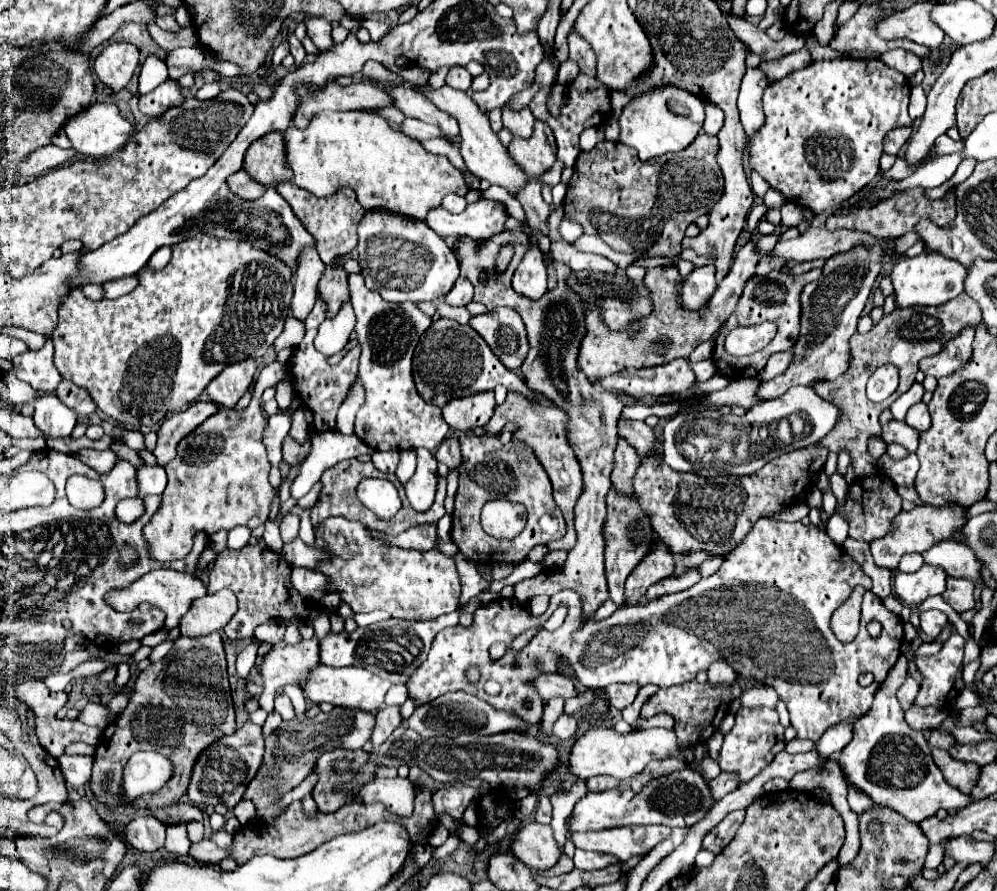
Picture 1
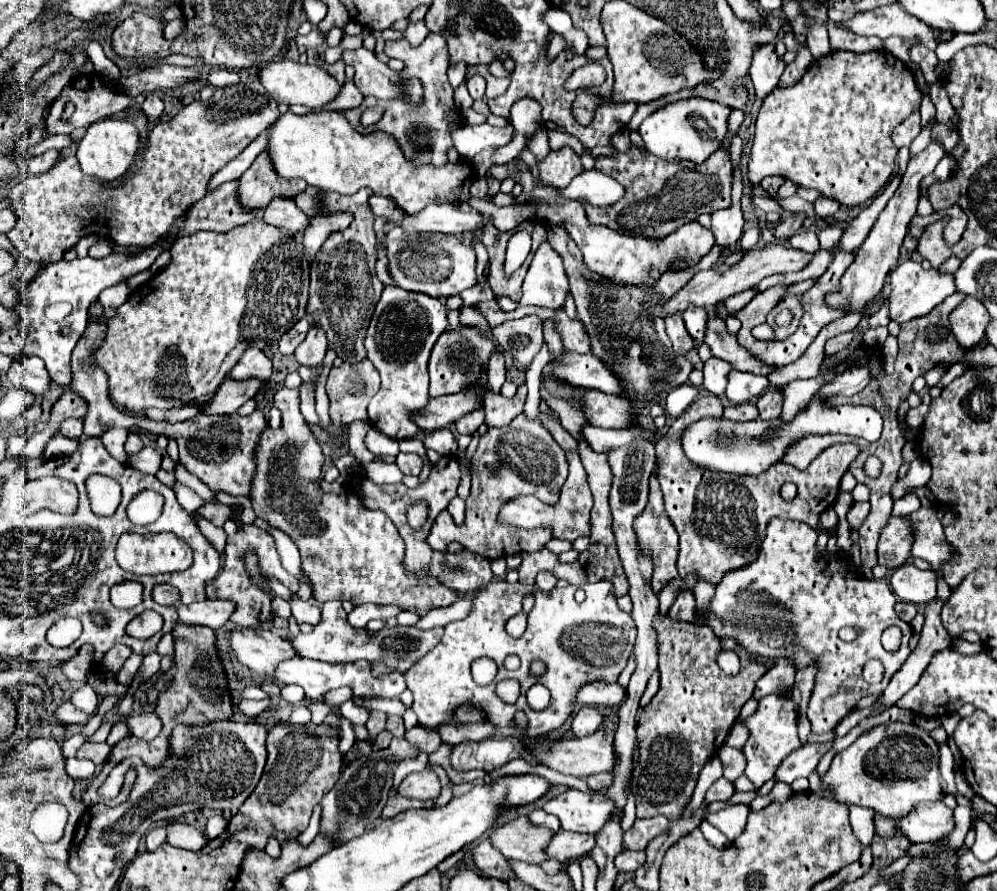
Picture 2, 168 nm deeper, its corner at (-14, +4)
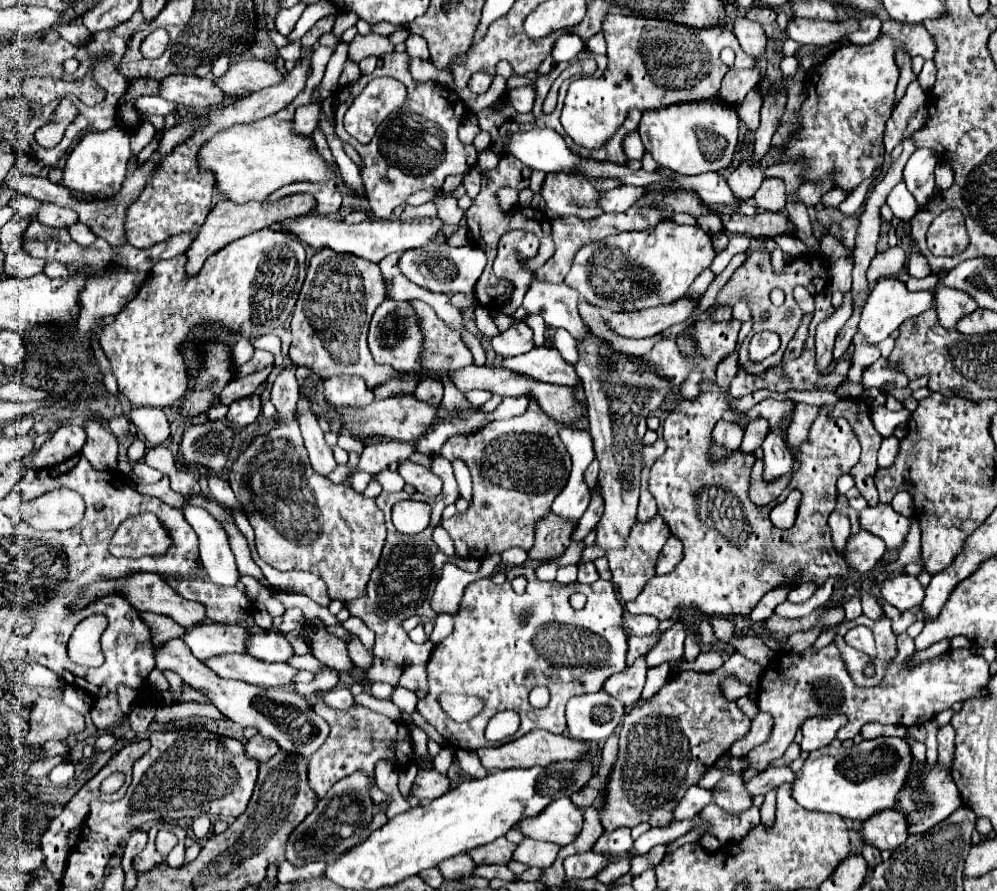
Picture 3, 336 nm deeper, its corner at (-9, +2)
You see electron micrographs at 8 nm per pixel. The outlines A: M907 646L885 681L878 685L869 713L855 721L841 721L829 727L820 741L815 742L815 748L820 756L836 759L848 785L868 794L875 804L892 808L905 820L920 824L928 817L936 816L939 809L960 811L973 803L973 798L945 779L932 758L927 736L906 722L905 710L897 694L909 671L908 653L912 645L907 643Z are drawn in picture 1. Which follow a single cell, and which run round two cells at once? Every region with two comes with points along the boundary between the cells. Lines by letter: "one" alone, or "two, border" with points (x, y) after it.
A: two, border (854, 721), (852, 724), (852, 738), (835, 757)

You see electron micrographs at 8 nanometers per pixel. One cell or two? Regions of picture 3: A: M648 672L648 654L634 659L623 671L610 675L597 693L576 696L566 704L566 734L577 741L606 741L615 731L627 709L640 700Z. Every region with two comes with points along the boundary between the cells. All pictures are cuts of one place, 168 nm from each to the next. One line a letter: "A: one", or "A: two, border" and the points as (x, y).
A: two, border (600, 689), (612, 698), (620, 700), (628, 707)

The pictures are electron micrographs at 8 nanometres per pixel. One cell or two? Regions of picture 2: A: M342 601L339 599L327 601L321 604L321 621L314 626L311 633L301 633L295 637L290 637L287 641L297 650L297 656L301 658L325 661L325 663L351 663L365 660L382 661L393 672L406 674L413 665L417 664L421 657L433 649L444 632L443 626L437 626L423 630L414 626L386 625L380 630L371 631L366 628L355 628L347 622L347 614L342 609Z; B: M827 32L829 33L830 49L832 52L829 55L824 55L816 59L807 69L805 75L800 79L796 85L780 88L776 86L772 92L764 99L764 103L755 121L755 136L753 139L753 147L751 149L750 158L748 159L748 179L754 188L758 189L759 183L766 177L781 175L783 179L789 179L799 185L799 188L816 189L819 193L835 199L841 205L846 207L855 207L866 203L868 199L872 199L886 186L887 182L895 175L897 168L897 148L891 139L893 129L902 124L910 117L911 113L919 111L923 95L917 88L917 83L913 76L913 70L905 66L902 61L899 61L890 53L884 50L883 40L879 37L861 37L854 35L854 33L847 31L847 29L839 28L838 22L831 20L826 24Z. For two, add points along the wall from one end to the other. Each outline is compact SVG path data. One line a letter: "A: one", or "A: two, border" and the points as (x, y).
A: one
B: two, border (883, 50), (867, 50), (865, 52), (834, 50), (832, 52)

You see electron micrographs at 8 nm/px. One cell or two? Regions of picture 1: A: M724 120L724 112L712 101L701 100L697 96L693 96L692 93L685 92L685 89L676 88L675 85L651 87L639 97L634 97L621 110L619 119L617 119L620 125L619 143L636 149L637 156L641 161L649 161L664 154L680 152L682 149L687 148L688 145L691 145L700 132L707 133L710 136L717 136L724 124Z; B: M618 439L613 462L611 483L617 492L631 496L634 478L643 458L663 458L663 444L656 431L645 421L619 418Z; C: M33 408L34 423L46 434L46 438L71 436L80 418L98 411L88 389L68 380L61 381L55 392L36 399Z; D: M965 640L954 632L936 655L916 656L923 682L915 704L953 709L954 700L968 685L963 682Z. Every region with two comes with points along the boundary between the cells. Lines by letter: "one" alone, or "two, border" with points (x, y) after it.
A: two, border (703, 100), (704, 117), (702, 131)
B: two, border (618, 436), (622, 436), (635, 448), (640, 460)
C: two, border (55, 392), (67, 405), (80, 417)
D: one

